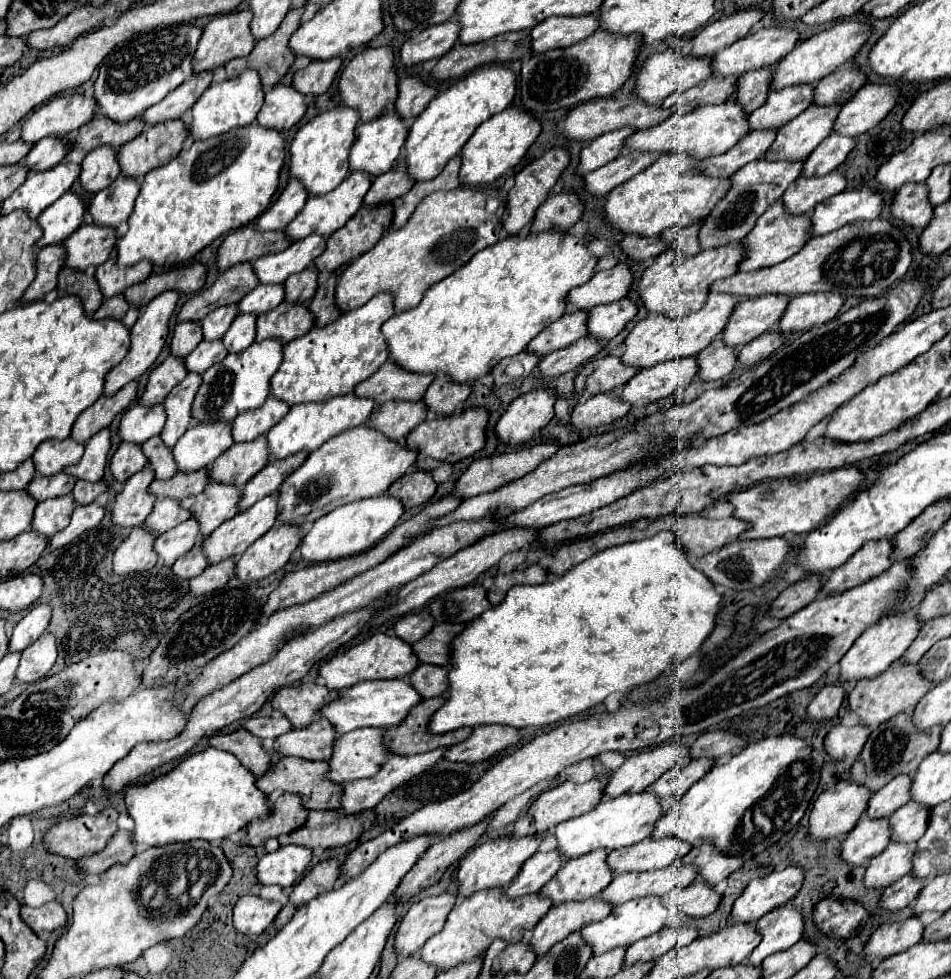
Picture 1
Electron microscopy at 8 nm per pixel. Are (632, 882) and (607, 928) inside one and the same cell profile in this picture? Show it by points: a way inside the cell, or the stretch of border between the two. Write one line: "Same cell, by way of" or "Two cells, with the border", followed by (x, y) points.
Two cells, with the border (613, 906), (623, 905), (626, 901), (631, 901), (632, 899), (637, 899), (638, 897), (655, 895), (662, 896), (663, 898), (665, 898)

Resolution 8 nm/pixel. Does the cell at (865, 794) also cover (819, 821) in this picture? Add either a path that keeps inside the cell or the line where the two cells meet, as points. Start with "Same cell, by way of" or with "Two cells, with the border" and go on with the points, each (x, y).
Same cell, by way of (827, 809)

